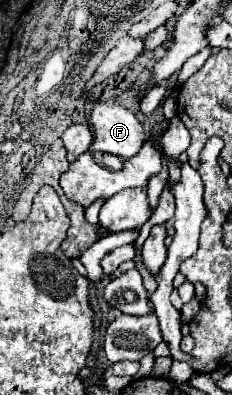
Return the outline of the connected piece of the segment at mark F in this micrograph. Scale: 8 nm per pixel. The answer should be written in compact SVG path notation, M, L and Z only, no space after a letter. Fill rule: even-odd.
M99 102L93 108L89 122L95 126L95 140L91 148L97 152L109 152L127 160L135 156L145 142L143 124L131 110L119 104Z

